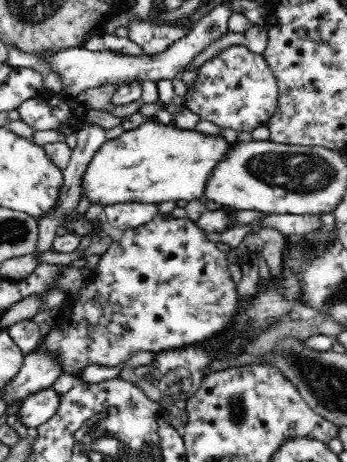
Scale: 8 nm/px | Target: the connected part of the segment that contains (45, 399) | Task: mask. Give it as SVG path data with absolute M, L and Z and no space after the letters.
M52 387L36 391L23 399L16 415L20 415L23 426L39 427L57 413L61 397Z

